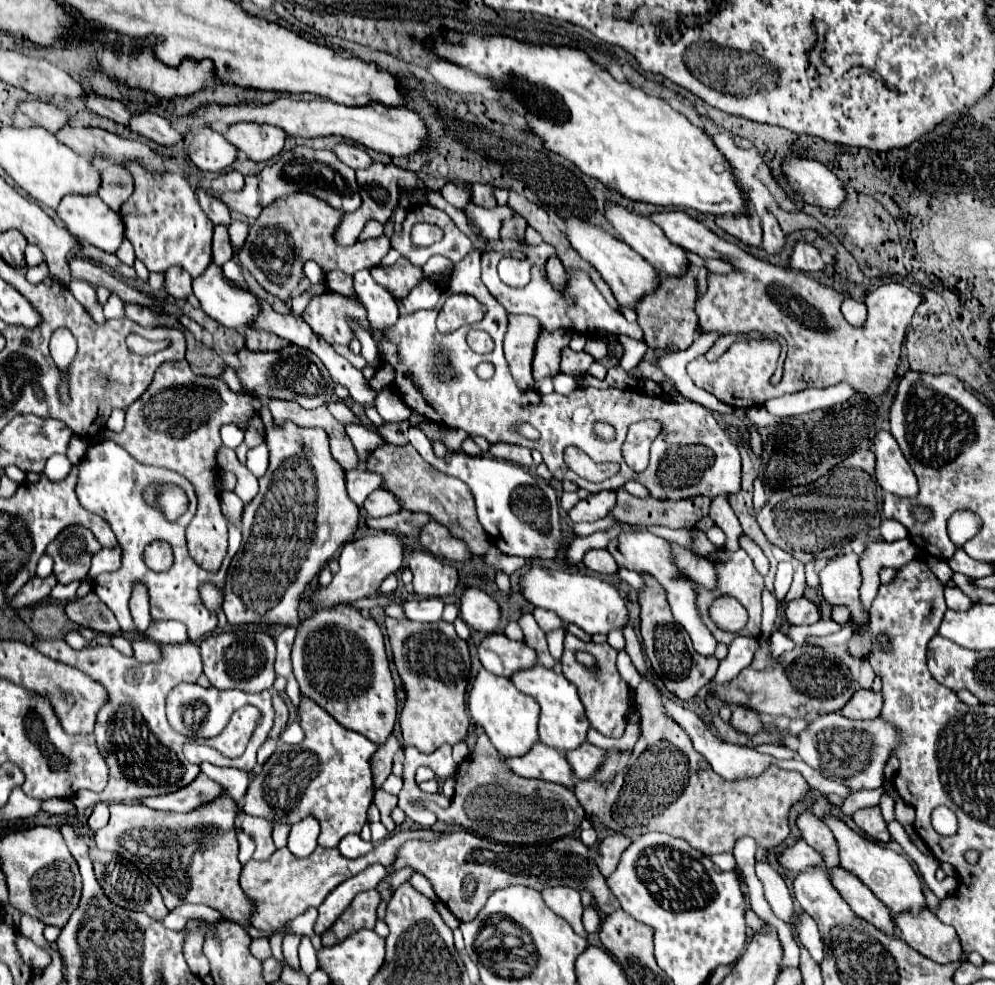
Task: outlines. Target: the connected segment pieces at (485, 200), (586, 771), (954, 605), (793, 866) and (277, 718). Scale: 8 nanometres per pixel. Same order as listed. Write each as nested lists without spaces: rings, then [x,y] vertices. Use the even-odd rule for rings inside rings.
[[[474,183],[472,185],[472,201],[476,205],[482,207],[496,207],[496,199],[492,195],[492,185],[482,185],[482,183]]]
[[[590,743],[580,745],[580,749],[570,749],[568,753],[564,753],[568,757],[568,763],[572,765],[572,771],[578,779],[590,779],[594,777],[602,757],[604,757],[604,749],[594,747]]]
[[[946,587],[946,589],[944,589],[944,595],[946,595],[946,605],[948,605],[948,609],[964,611],[964,609],[972,607],[970,597],[966,597],[958,587]]]
[[[800,839],[794,846],[788,847],[782,853],[780,863],[790,871],[800,873],[804,869],[810,869],[812,865],[824,865],[824,857],[820,857],[816,849],[812,849],[804,840]]]
[[[280,695],[272,697],[272,707],[274,707],[274,727],[272,727],[268,739],[278,739],[280,733],[282,733],[282,729],[286,727],[286,721],[288,721],[288,707],[282,701]]]

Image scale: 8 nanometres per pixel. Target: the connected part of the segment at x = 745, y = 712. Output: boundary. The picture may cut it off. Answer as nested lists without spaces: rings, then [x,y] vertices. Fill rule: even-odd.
[[[734,705],[730,725],[736,727],[738,731],[754,735],[762,731],[762,717],[760,713],[752,713],[752,709],[740,709],[740,705]]]

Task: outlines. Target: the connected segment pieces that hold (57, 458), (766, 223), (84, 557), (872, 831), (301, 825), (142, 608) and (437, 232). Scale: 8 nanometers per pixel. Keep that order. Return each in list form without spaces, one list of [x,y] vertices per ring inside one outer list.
[[[52,455],[46,461],[44,473],[48,473],[50,479],[64,479],[70,469],[72,469],[72,465],[70,465],[70,461],[68,461],[66,455]]]
[[[770,211],[762,213],[762,231],[764,231],[764,241],[762,241],[764,251],[770,255],[778,253],[784,245],[784,231],[780,229],[776,217]]]
[[[70,525],[60,531],[60,537],[48,545],[48,553],[54,557],[54,575],[60,583],[72,583],[84,579],[90,571],[90,557],[100,551],[102,545],[96,541],[90,529],[82,525]]]
[[[874,805],[874,807],[866,807],[866,809],[858,809],[852,819],[856,821],[856,825],[866,831],[868,837],[876,839],[876,841],[882,841],[882,843],[888,843],[890,841],[890,833],[888,833],[888,827],[886,827],[886,821],[880,813],[880,807]]]
[[[306,817],[304,821],[298,821],[292,825],[290,837],[288,837],[288,849],[296,857],[308,857],[318,847],[316,837],[320,835],[320,823],[316,817]]]
[[[140,582],[134,585],[130,598],[130,611],[133,621],[136,623],[137,634],[143,636],[146,627],[150,625],[150,605],[148,605],[146,586]]]
[[[418,223],[412,229],[412,241],[416,241],[418,245],[432,245],[436,241],[442,239],[442,229],[436,225],[428,225],[428,223]]]

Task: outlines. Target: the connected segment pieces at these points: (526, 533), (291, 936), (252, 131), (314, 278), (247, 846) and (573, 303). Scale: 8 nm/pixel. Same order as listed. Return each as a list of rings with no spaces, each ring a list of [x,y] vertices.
[[[410,427],[408,431],[410,443],[438,471],[462,479],[474,499],[476,511],[482,527],[490,535],[492,543],[506,555],[516,555],[524,559],[560,559],[564,551],[564,531],[562,531],[562,517],[560,505],[554,489],[540,479],[538,475],[530,475],[518,465],[508,461],[500,461],[494,457],[470,457],[466,453],[448,453],[444,459],[438,459],[432,451],[430,441],[420,429]]]
[[[292,931],[284,933],[284,957],[286,957],[286,961],[288,961],[294,969],[300,967],[300,965],[298,965],[298,943],[300,943],[300,935],[296,935],[296,933],[292,933]]]
[[[236,123],[230,125],[224,137],[240,151],[244,151],[252,161],[268,161],[278,155],[284,147],[286,133],[280,127],[256,125],[256,123]]]
[[[306,261],[306,263],[304,263],[304,275],[310,279],[312,285],[316,285],[316,283],[320,283],[320,281],[324,279],[322,269],[320,269],[314,261]]]
[[[236,821],[238,827],[239,854],[238,859],[242,865],[246,864],[251,858],[255,850],[255,844],[252,843],[250,836],[246,836],[240,829],[240,821]]]
[[[494,251],[490,255],[482,257],[482,281],[488,287],[488,291],[498,299],[498,303],[504,305],[504,309],[508,313],[520,313],[520,315],[534,315],[540,319],[540,323],[548,329],[568,329],[568,331],[576,331],[582,335],[598,335],[600,331],[612,333],[612,335],[628,335],[634,339],[644,339],[644,333],[640,329],[638,323],[630,323],[624,319],[624,315],[616,309],[612,309],[606,299],[602,297],[602,293],[596,289],[596,285],[592,283],[590,275],[586,275],[586,271],[582,269],[570,269],[566,271],[566,287],[562,291],[558,291],[550,277],[538,269],[536,265],[532,265],[532,279],[526,287],[522,289],[512,289],[508,285],[504,285],[498,277],[496,265],[502,259],[502,255],[512,255],[518,259],[526,259],[526,255],[522,251]]]

